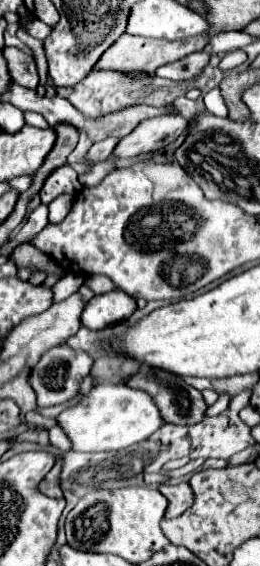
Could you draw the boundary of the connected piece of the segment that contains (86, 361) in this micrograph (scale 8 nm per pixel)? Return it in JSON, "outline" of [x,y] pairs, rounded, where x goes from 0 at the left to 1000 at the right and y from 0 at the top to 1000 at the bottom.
{"outline":[[[219,610],[188,617],[142,641],[142,652],[119,655],[119,680],[142,691],[142,716],[196,719],[196,716],[227,716],[281,705],[304,691],[312,673],[342,663],[350,645],[358,645],[358,631],[327,620],[288,620],[258,610]]]}

